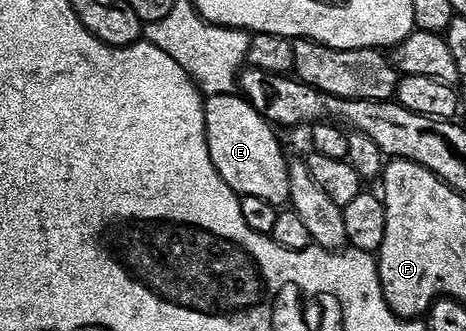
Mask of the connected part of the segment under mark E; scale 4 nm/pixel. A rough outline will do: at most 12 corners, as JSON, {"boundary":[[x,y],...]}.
{"boundary":[[242,94],[206,100],[207,144],[242,197],[282,208],[291,163]]}

